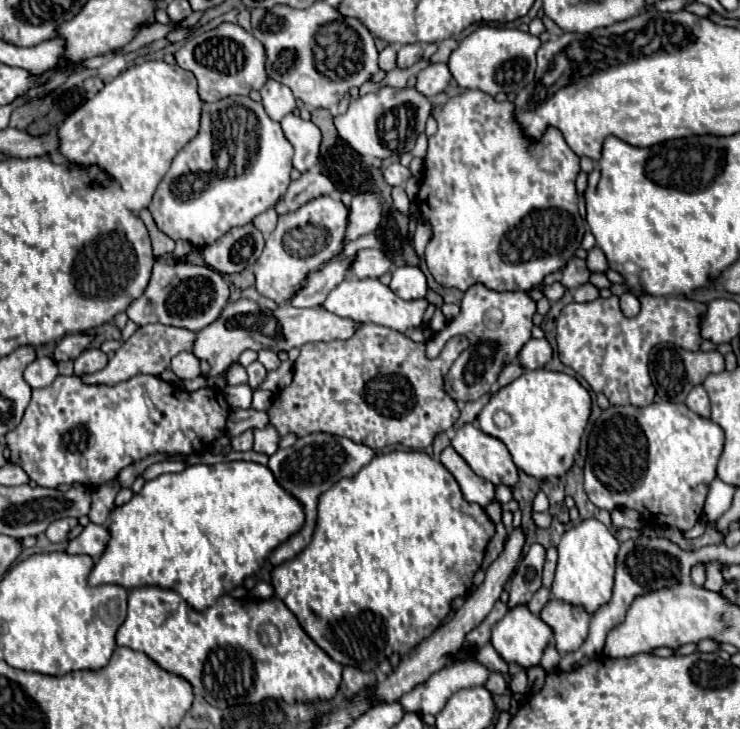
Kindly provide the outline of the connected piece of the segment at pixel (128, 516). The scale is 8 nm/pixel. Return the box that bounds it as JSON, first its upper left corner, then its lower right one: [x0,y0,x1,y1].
[89,460,303,610]

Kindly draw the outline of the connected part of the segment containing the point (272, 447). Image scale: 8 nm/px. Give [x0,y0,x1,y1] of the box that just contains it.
[253,424,279,456]

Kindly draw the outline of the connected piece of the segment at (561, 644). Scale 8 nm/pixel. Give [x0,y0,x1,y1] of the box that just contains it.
[539,598,591,654]

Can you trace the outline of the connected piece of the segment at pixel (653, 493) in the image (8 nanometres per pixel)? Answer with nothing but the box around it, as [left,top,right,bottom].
[585,402,723,532]

